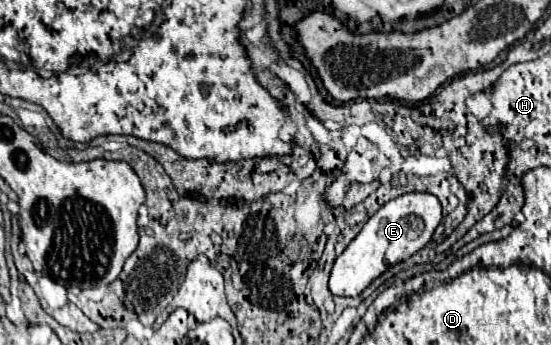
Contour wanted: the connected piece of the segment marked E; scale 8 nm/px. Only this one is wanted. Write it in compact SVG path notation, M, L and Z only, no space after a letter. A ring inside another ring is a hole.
M404 193L388 203L384 203L356 235L356 239L346 247L342 255L336 257L330 273L332 295L358 297L374 279L378 279L388 267L398 265L412 257L416 251L426 247L442 221L442 205L432 193Z

